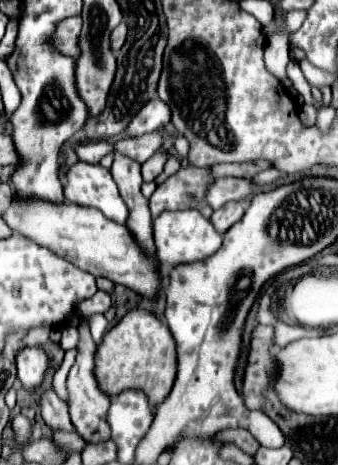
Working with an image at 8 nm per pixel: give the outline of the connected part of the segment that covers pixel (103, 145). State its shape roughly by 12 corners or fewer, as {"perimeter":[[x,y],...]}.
{"perimeter":[[108,141],[84,142],[75,151],[80,161],[98,164],[114,152]]}

